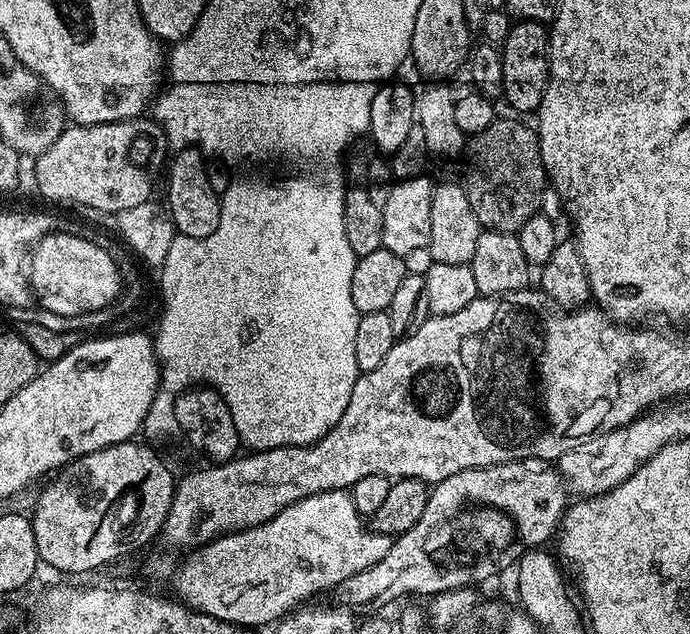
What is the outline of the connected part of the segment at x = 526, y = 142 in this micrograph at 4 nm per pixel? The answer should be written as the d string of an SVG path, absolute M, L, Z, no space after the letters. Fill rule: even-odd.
M493 118L466 144L468 169L464 172L462 187L470 198L474 218L478 218L481 229L490 232L519 233L520 228L537 216L542 208L546 173L537 129L527 128L520 121L523 119L512 119L516 120Z

